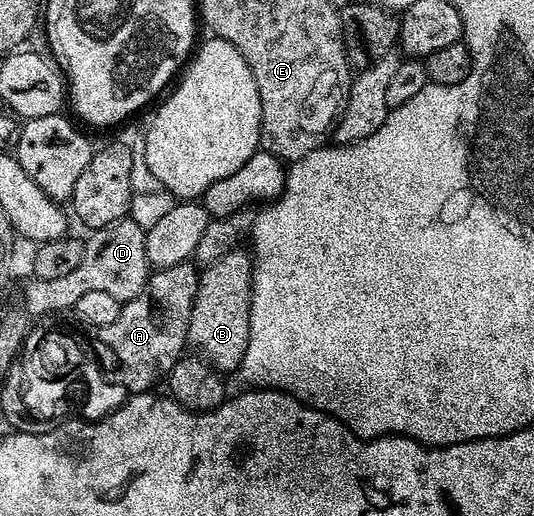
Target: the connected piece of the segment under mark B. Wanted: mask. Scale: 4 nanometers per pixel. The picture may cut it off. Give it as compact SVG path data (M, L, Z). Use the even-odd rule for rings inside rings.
M247 250L226 253L199 272L200 284L188 322L188 343L217 371L235 372L240 366L250 333L252 308L252 257Z

